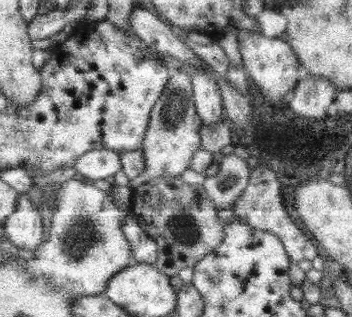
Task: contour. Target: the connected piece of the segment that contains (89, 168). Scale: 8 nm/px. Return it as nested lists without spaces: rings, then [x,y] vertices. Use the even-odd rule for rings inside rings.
[[[95,149],[79,157],[74,168],[82,179],[105,180],[123,171],[122,155],[113,149]]]

